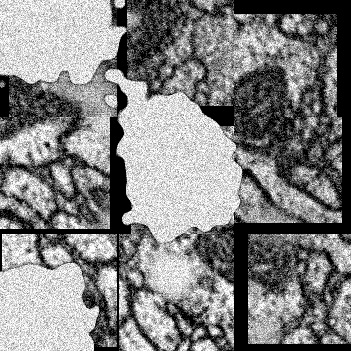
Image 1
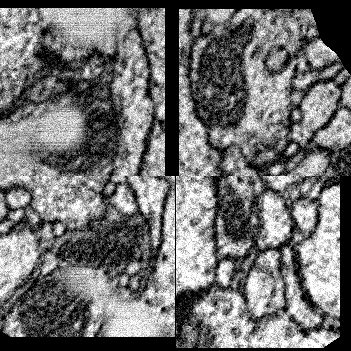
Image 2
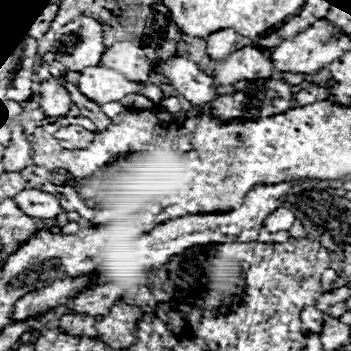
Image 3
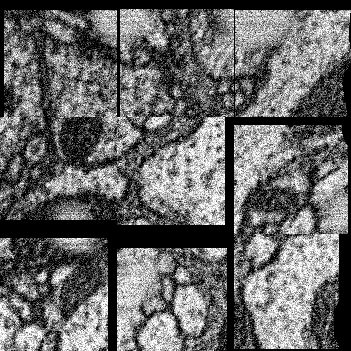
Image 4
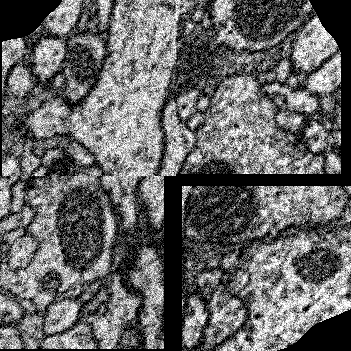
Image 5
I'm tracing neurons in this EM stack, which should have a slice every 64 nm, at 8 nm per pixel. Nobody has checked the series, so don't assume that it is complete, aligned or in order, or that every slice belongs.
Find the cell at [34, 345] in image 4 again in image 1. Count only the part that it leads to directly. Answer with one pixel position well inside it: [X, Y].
[316, 278]

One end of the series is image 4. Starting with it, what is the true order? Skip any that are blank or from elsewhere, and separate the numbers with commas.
4, 5, 3, 2, 1

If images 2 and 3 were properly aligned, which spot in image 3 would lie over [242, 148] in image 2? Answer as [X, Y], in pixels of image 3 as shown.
[172, 141]

